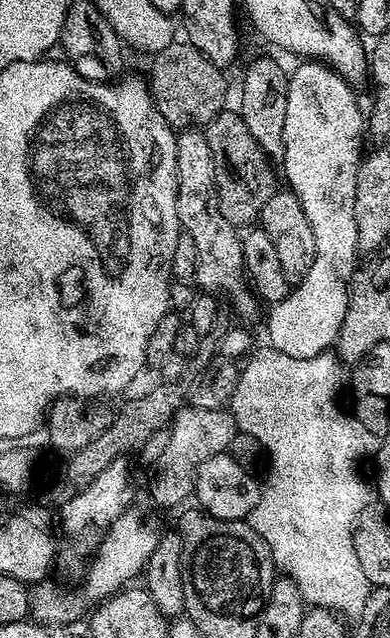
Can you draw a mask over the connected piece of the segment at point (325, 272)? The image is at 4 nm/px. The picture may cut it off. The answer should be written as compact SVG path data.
M302 60L297 63L294 74L289 75L288 112L284 115L284 156L280 163L286 169L287 185L300 204L315 237L316 255L312 268L291 289L284 300L275 303L269 310L267 341L275 350L287 353L296 359L325 353L336 341L340 325L347 311L349 283L358 266L359 233L356 227L355 198L358 187L358 167L362 164L362 130L364 134L364 110L358 107L355 87L341 78L331 66L317 60Z

